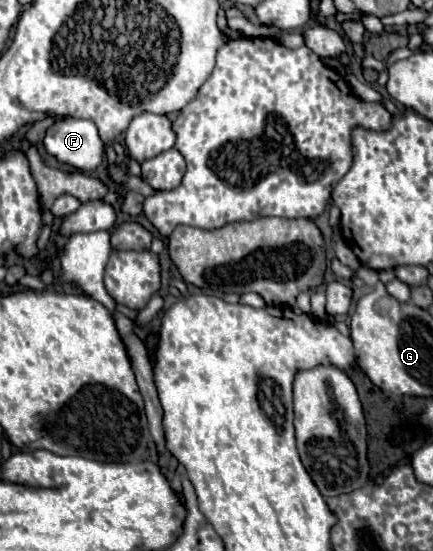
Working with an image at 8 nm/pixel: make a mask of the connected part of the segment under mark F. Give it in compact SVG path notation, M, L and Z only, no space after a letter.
M63 118L47 130L43 144L59 162L79 170L95 170L103 162L103 142L93 120Z

